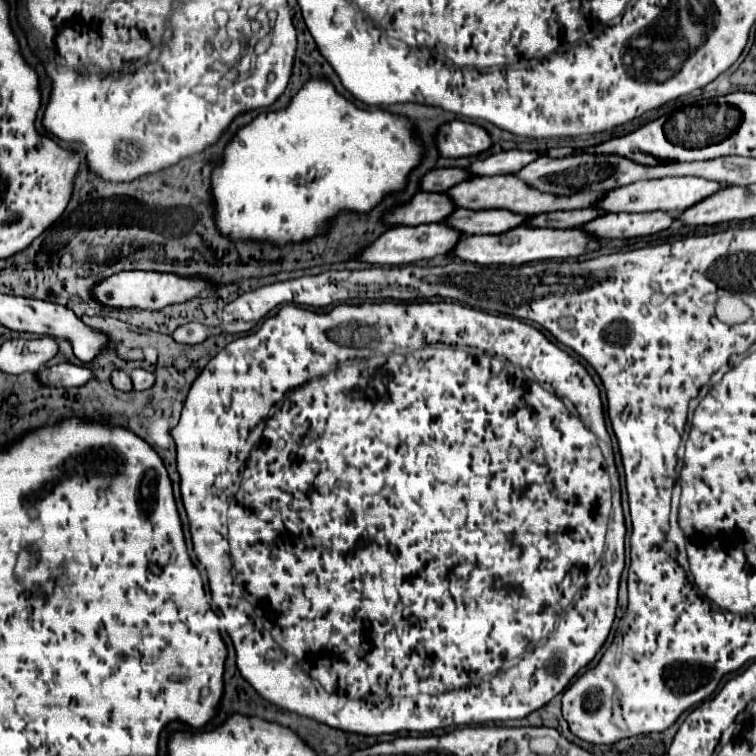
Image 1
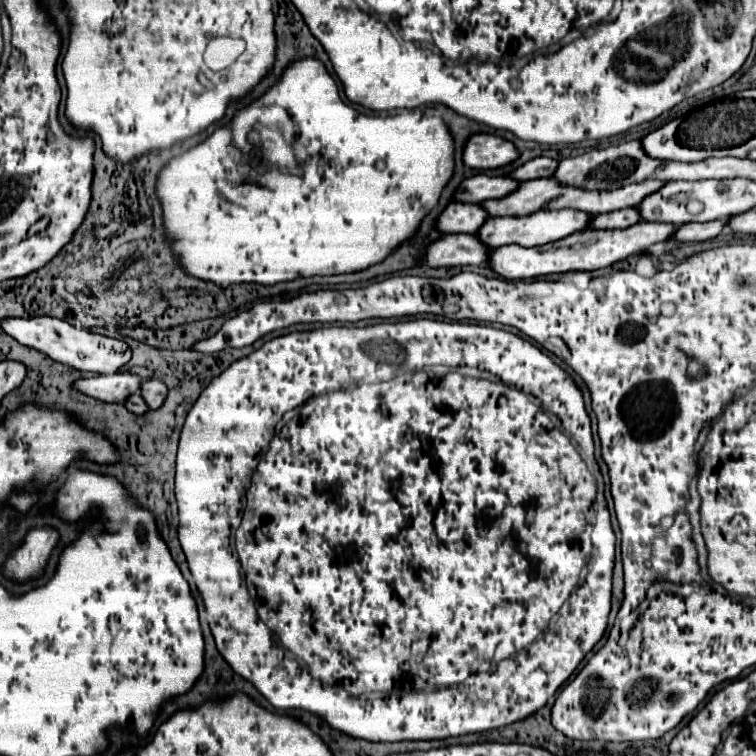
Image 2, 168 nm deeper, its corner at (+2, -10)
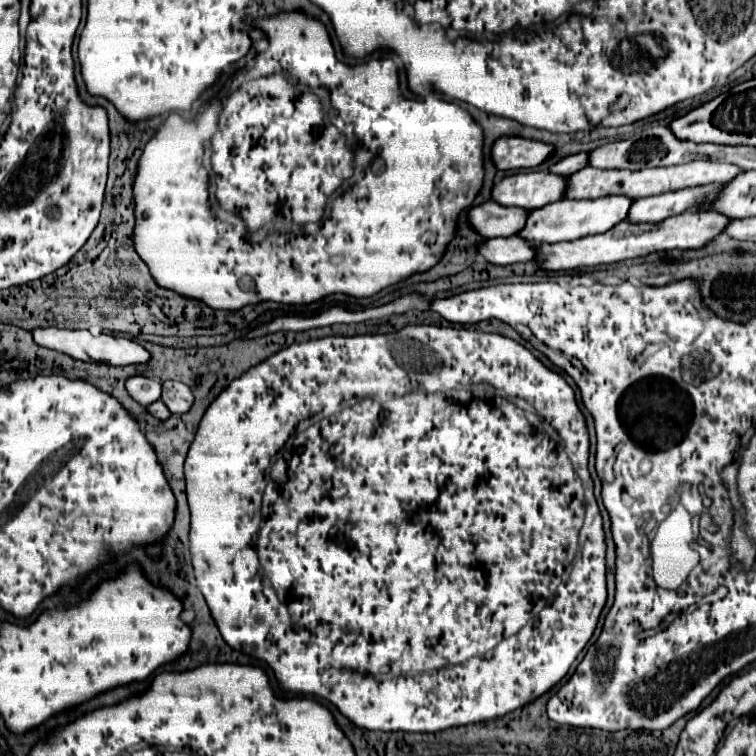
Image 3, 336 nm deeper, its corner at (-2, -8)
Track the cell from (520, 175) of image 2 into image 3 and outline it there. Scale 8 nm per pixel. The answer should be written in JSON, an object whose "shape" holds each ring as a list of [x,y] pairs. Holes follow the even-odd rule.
{"shape":[[[574,154],[574,156],[566,156],[562,158],[560,162],[552,164],[550,166],[550,172],[552,174],[560,174],[560,176],[570,176],[572,172],[580,170],[582,166],[586,166],[586,160],[588,160],[588,154]]]}

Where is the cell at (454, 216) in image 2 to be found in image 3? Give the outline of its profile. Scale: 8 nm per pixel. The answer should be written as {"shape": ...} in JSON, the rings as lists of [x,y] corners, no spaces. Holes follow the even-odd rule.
{"shape":[[[484,202],[468,210],[468,224],[482,238],[498,238],[498,236],[514,236],[524,228],[526,210],[524,208],[508,208],[498,202]]]}

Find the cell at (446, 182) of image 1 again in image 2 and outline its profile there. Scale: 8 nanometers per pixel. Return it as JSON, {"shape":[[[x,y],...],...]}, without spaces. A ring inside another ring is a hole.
{"shape":[[[478,174],[462,182],[462,194],[458,194],[456,200],[482,204],[492,198],[504,198],[504,194],[512,194],[514,190],[518,190],[518,186],[520,182],[510,176]]]}

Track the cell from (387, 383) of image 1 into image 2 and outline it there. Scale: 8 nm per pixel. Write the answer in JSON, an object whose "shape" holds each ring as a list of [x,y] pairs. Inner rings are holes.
{"shape":[[[418,318],[384,322],[366,328],[318,328],[312,332],[292,332],[266,342],[260,350],[234,362],[208,384],[208,390],[200,394],[196,406],[192,406],[188,412],[178,446],[178,538],[186,554],[194,584],[206,604],[208,624],[218,652],[232,666],[232,670],[248,678],[276,710],[304,708],[316,712],[332,728],[370,742],[436,740],[462,736],[494,730],[532,716],[548,702],[550,696],[556,694],[556,690],[576,670],[580,660],[604,636],[610,614],[616,536],[612,532],[610,514],[604,500],[602,474],[594,460],[594,442],[592,438],[578,438],[572,444],[570,436],[576,434],[576,430],[590,434],[590,416],[584,408],[582,392],[572,382],[572,378],[528,340],[492,326]],[[434,366],[478,368],[494,374],[498,382],[462,376],[456,370],[438,376],[428,372]],[[404,370],[412,370],[412,374],[402,374]],[[530,398],[536,398],[546,412],[554,414],[566,434],[562,434],[550,416],[542,412],[540,406],[536,406]],[[292,410],[296,410],[296,428],[276,430],[282,416]],[[272,430],[276,430],[274,440]],[[264,446],[268,448],[264,450]],[[256,458],[260,458],[258,466],[248,466],[248,462],[256,462]],[[590,524],[594,524],[594,530]],[[234,552],[240,554],[240,560],[234,556]],[[584,568],[588,568],[586,578]],[[248,586],[252,586],[252,596]],[[472,674],[474,684],[460,686]]]}

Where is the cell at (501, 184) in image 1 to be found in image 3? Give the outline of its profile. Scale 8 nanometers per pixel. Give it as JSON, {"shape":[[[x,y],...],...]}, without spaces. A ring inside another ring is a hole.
{"shape":[[[696,160],[690,164],[680,166],[668,166],[668,168],[646,168],[640,172],[628,172],[628,170],[598,170],[598,168],[582,168],[570,176],[566,176],[566,190],[564,198],[568,200],[596,200],[602,196],[628,196],[630,200],[658,196],[664,192],[676,192],[684,188],[692,188],[698,184],[712,184],[712,182],[728,182],[738,172],[742,172],[738,166],[732,164],[718,164],[718,162],[704,162]]]}

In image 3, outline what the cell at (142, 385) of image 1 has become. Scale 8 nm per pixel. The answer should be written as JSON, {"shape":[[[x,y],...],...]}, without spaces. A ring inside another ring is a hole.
{"shape":[[[164,380],[162,382],[162,396],[160,400],[166,404],[166,408],[174,414],[188,412],[192,406],[192,392],[186,384],[174,382],[174,380]]]}

